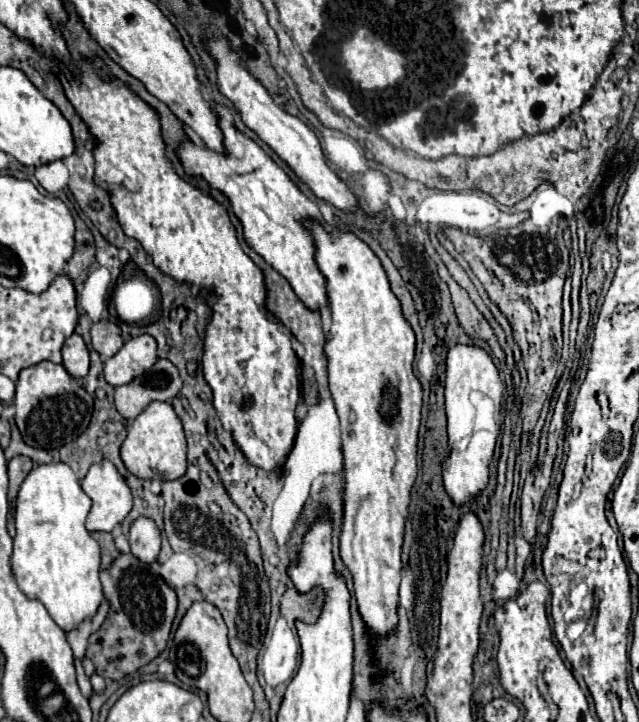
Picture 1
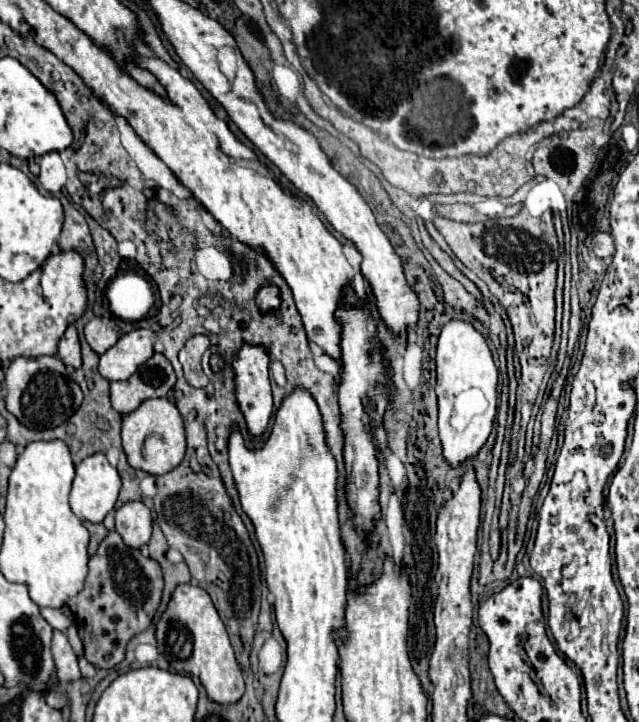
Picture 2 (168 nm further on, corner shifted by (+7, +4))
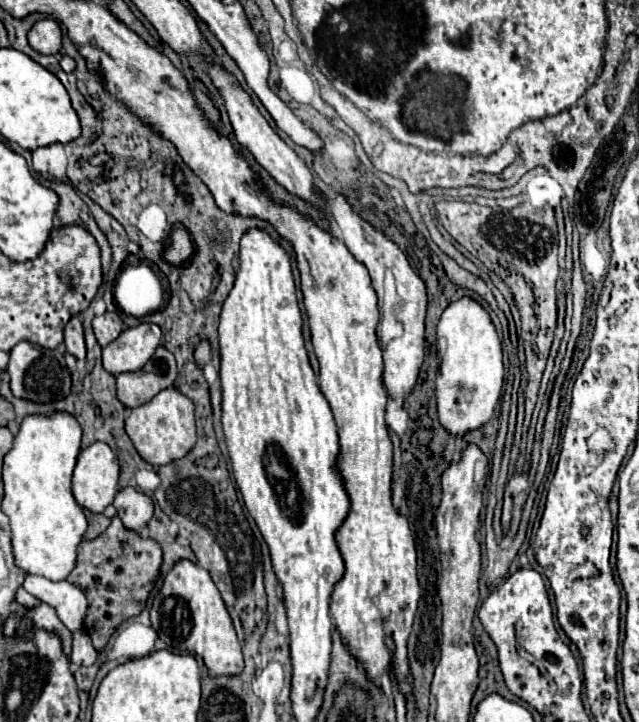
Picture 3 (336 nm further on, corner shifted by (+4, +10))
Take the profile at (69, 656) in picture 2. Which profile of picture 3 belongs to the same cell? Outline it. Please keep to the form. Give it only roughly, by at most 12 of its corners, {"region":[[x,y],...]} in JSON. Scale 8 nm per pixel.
{"region":[[48,604],[30,608],[32,624],[54,632],[66,656],[72,654],[72,632]]}

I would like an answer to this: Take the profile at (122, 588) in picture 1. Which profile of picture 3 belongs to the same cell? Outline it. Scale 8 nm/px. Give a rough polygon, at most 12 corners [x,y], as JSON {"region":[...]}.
{"region":[[118,516],[80,542],[68,582],[102,652],[146,608],[162,550]]}

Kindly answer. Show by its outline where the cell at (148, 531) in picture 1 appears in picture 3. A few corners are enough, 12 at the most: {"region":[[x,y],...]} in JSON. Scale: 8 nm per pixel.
{"region":[[134,488],[114,498],[122,524],[134,532],[154,514],[150,496]]}

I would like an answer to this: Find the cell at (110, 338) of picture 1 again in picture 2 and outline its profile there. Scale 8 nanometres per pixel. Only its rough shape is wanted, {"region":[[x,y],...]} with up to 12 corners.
{"region":[[95,316],[85,326],[85,340],[103,354],[119,340],[113,318]]}

